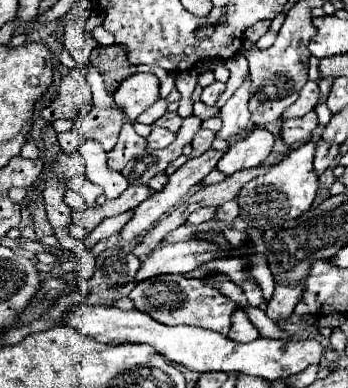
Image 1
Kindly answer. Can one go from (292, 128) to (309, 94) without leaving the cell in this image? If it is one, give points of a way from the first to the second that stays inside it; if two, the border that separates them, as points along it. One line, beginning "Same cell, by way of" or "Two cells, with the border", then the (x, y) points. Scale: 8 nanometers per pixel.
Two cells, with the border (284, 120), (288, 118), (304, 117), (307, 113), (310, 113), (312, 110), (315, 110)

